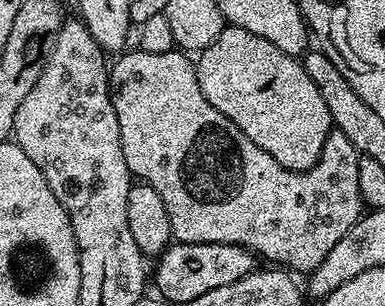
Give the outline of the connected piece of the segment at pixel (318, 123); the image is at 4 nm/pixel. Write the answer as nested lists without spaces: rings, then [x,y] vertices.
[[[226,25],[217,40],[196,56],[195,66],[203,97],[207,97],[207,101],[227,117],[227,121],[251,137],[259,149],[271,153],[279,165],[292,171],[306,171],[317,164],[323,141],[327,141],[330,131],[334,130],[333,118],[327,109],[327,101],[323,101],[319,89],[315,89],[315,81],[307,77],[305,64],[300,58],[283,53],[283,49],[275,49],[271,41],[247,33],[247,29]]]

